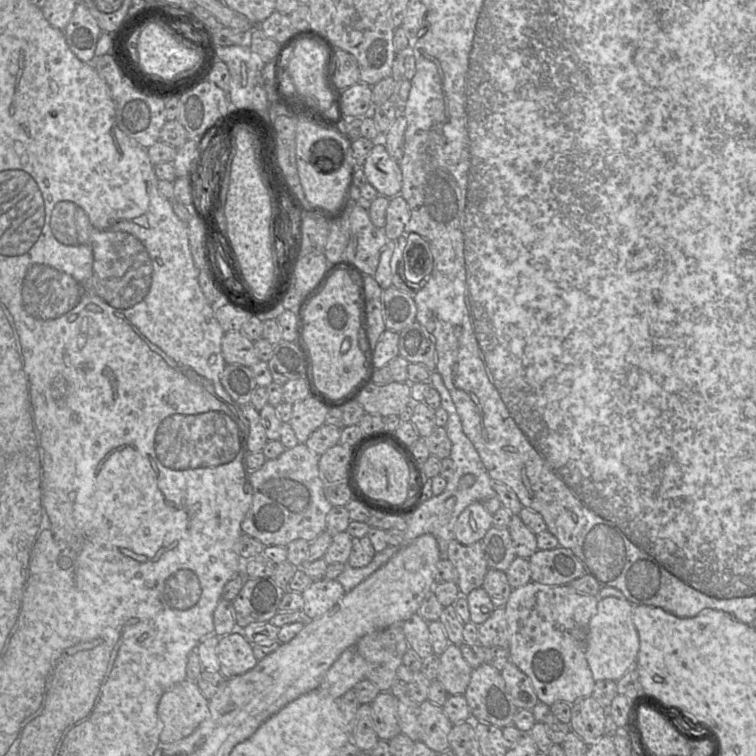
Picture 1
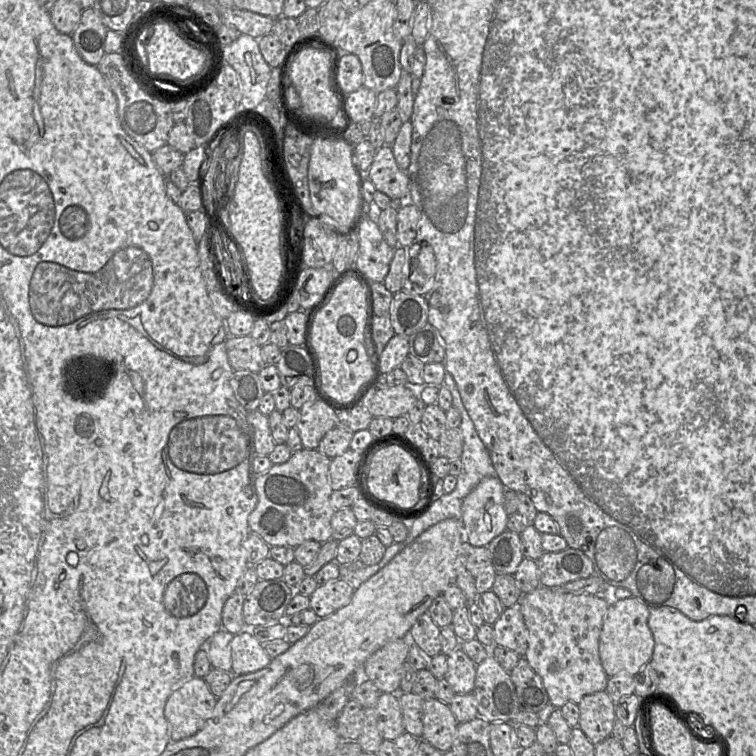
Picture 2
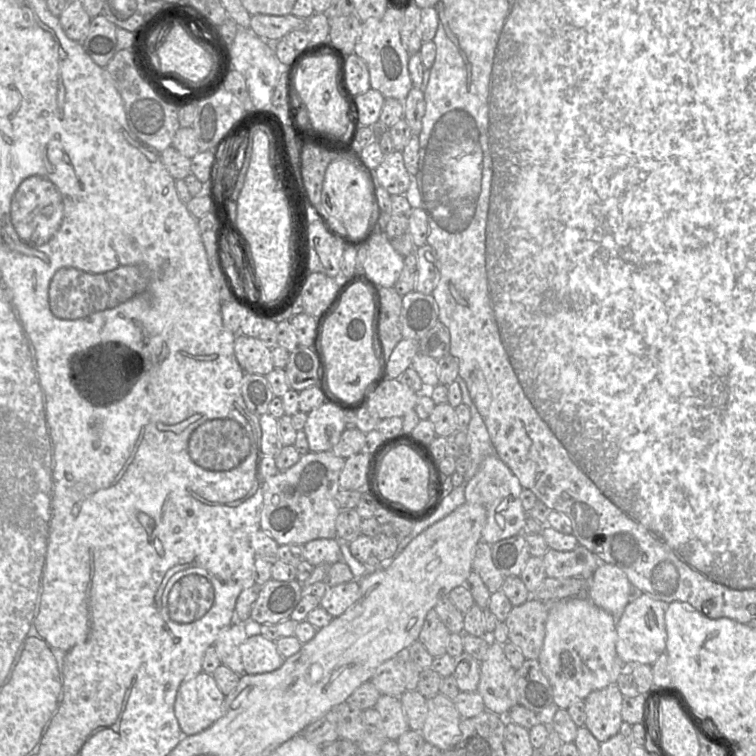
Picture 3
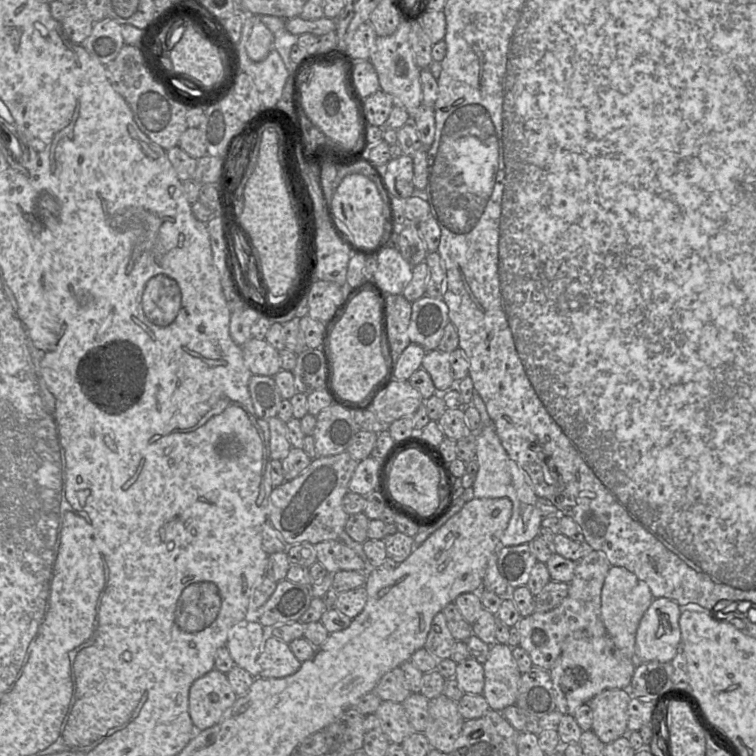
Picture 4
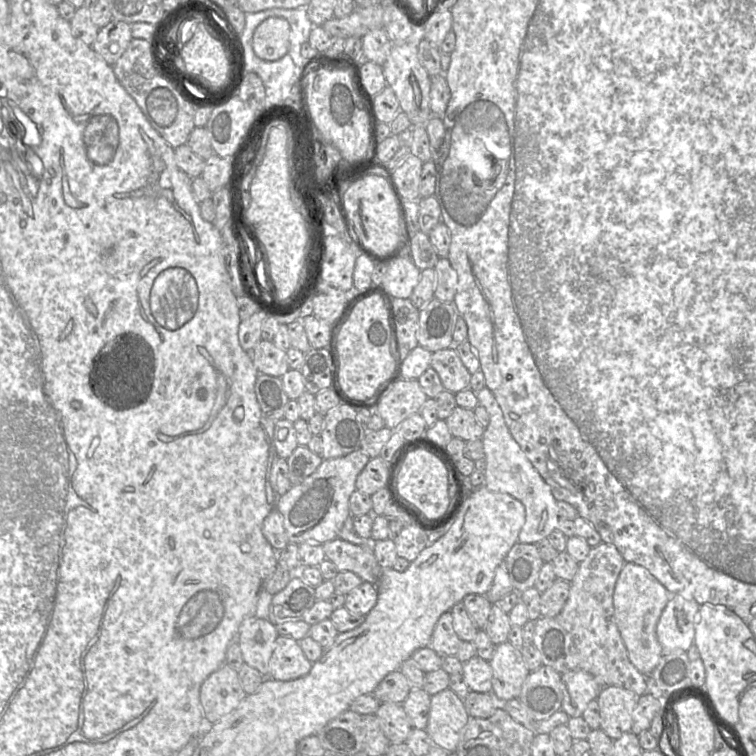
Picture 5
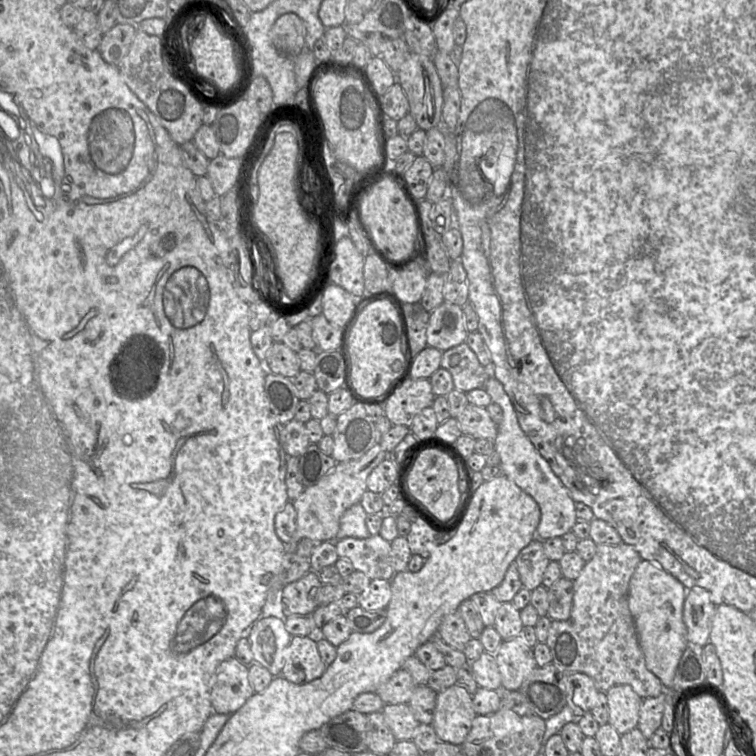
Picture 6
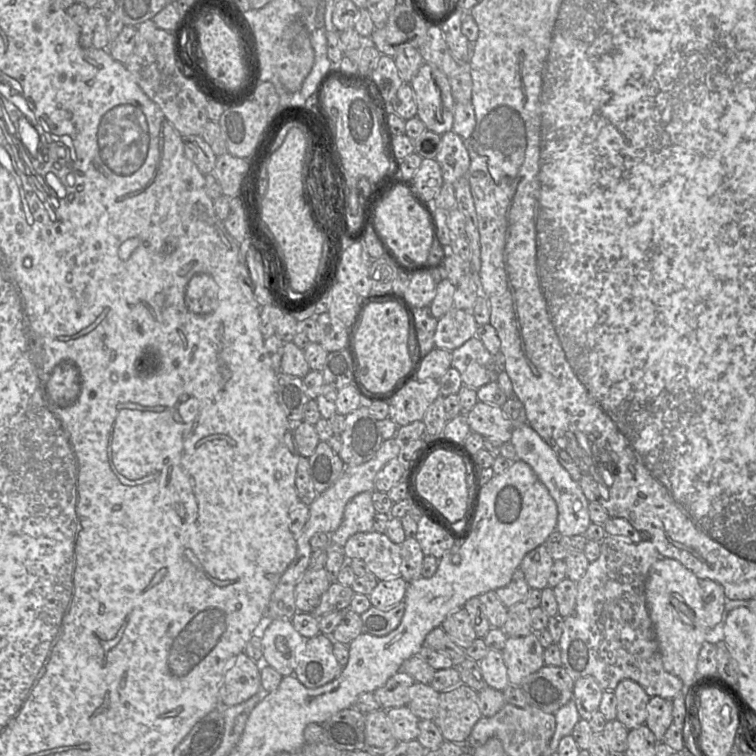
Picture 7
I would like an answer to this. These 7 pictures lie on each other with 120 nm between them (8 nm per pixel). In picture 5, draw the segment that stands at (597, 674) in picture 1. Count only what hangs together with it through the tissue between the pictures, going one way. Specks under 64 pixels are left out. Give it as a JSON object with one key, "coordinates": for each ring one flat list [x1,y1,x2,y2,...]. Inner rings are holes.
{"coordinates":[[672,594,656,627,664,652,687,651,694,644,695,620,700,605,682,595]]}

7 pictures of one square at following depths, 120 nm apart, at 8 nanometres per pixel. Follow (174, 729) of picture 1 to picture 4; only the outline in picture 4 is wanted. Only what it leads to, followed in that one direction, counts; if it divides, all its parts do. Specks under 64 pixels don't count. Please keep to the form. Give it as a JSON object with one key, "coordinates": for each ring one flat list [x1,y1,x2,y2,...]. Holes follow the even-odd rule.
{"coordinates":[[216,669,195,680,189,691,188,705,195,731,219,723,237,698,227,675]]}

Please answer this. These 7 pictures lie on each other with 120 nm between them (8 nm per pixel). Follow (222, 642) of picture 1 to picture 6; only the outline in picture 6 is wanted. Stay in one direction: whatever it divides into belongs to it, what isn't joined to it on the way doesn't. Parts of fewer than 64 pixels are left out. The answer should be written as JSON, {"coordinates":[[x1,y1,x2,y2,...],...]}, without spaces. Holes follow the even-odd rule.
{"coordinates":[[317,635,293,636,280,675,292,683,305,684,321,677,326,668,317,648]]}

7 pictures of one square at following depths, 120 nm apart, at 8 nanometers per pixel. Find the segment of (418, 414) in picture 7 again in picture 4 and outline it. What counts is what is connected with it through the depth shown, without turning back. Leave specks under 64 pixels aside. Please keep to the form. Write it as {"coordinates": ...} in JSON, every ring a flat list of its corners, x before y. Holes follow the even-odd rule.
{"coordinates":[[394,380,378,395,371,411,388,426,403,417,411,417,424,401,408,380]]}

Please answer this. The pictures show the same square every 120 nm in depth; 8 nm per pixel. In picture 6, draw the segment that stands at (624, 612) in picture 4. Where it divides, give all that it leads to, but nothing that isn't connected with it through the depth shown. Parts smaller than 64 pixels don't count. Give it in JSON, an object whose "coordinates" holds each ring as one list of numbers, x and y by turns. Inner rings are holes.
{"coordinates":[[646,560,640,561,629,582,628,608,646,667,659,678,666,691,673,687,677,666,688,645,687,630,683,622,685,597,686,588,676,578]]}

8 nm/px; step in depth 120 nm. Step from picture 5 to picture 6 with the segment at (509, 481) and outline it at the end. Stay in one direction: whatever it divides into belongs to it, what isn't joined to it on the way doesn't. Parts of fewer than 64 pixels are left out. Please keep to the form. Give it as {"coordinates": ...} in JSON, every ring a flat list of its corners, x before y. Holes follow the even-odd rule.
{"coordinates":[[489,377,484,389,490,395,492,403,499,405,503,410,503,418,498,425,498,433,493,441,495,452,500,457,500,475,506,476,529,494,540,508,541,516,536,530,536,538,544,541,553,537,562,537,571,532,578,519,576,517,576,502,572,499,569,490,554,474,548,462,521,429,514,407,503,385,495,377]]}

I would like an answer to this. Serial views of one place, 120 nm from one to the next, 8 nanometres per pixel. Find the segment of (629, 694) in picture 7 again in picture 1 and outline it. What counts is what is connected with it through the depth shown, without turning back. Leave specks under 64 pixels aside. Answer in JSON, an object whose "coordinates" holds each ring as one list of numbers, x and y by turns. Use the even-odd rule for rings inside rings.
{"coordinates":[[589,696,572,704,569,726,587,745,591,745,604,735,605,718,606,708]]}

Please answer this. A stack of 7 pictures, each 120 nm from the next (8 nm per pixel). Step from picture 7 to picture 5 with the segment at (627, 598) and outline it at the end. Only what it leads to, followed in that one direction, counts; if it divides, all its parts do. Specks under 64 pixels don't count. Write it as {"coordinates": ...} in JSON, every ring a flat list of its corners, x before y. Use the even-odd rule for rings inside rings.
{"coordinates":[[602,542,591,547,569,582,569,596,562,611,554,617,540,617,535,621,532,645,540,652,542,664,560,674,584,670,602,687,619,686,640,697,647,693,647,677,629,660,614,618,613,593,625,563,612,544]]}

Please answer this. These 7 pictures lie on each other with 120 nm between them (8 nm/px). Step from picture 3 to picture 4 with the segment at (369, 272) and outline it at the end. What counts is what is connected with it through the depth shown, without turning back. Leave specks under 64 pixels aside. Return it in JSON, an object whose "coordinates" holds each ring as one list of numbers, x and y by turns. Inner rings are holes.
{"coordinates":[[387,246,377,256,377,269,372,282,386,294,402,294,412,279,412,266,395,246]]}

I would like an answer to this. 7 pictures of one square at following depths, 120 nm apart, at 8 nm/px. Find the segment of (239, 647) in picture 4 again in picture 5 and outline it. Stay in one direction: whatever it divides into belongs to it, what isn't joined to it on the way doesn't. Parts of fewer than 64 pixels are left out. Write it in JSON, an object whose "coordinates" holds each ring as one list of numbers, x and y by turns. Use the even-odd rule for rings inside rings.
{"coordinates":[[249,617,236,637,244,663,267,677,269,661,278,637,277,626,270,620]]}

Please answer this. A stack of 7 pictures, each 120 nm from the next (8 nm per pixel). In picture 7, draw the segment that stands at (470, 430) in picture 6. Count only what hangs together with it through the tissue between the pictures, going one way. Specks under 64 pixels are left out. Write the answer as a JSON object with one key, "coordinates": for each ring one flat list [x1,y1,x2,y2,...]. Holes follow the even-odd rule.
{"coordinates":[[478,401,466,418,471,431,482,435,484,439,510,442,514,426,501,407]]}

